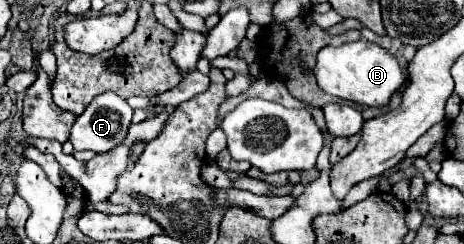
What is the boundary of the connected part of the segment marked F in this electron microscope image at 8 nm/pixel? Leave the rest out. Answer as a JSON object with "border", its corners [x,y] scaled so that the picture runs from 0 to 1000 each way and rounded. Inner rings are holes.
{"border":[[[220,381],[185,439],[185,455],[177,471],[168,471],[168,488],[159,496],[155,537],[151,537],[151,578],[164,602],[164,619],[194,611],[203,627],[228,627],[233,611],[263,586],[280,496],[284,496],[280,430],[246,381]]]}

